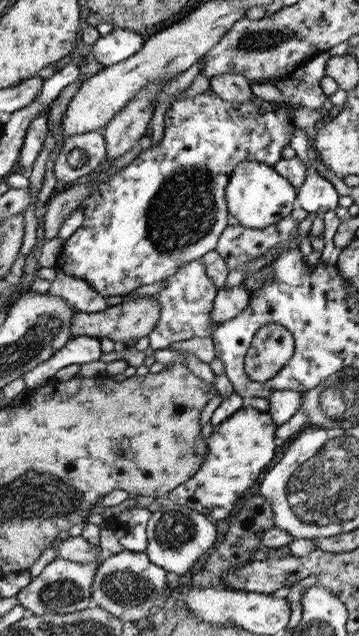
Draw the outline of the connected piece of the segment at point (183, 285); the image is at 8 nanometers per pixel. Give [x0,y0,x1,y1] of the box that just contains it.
[147,259,218,350]

